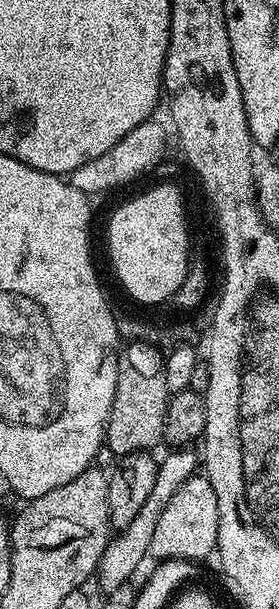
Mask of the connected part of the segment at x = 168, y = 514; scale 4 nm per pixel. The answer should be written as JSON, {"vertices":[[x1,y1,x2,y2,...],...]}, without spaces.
{"vertices":[[203,476,187,478,182,488,178,488,178,492,170,496,170,504,162,508,162,516,158,516,154,537,150,540,149,555,156,560,171,558,201,560,200,558,215,551,218,526,218,496,214,488,210,488,210,480]]}

